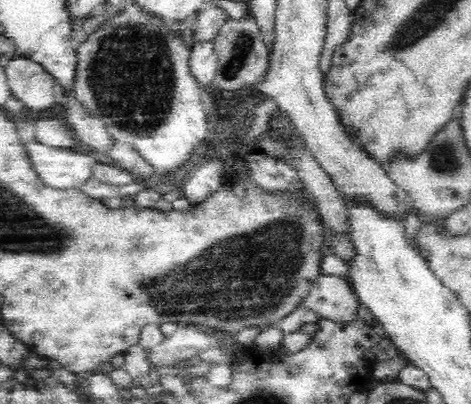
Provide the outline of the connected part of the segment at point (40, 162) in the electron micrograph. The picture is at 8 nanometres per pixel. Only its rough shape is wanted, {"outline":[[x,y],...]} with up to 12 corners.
{"outline":[[27,146],[46,185],[80,189],[99,163],[90,154]]}

